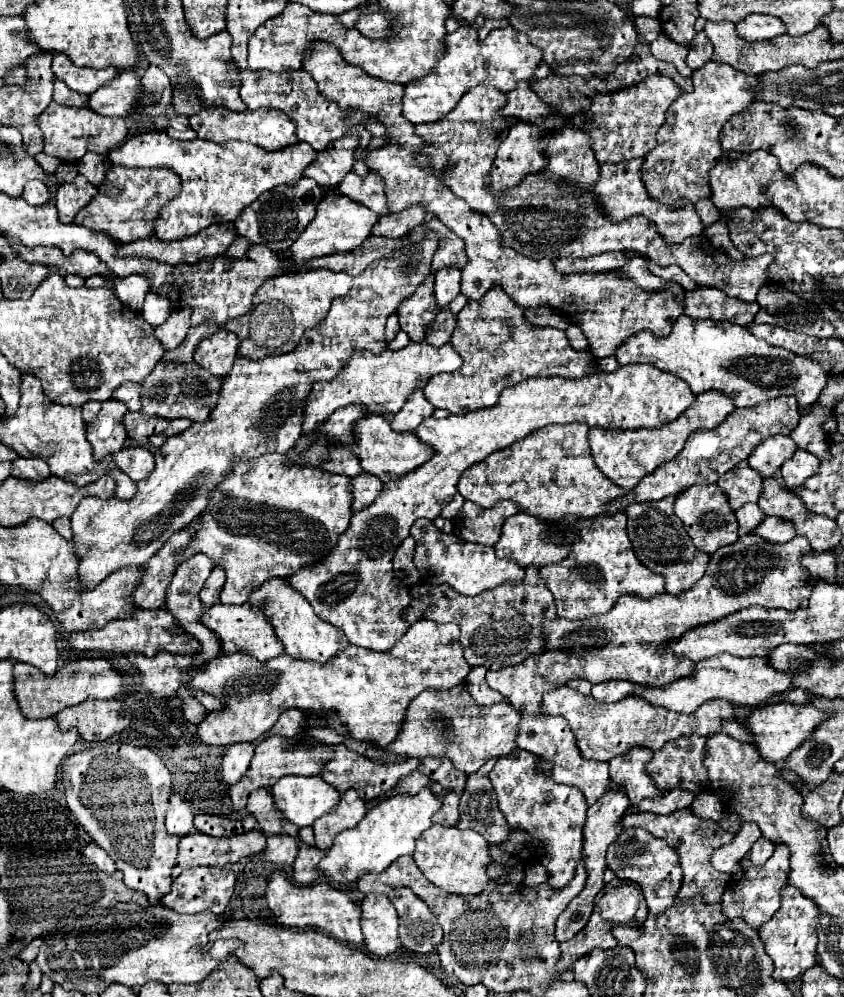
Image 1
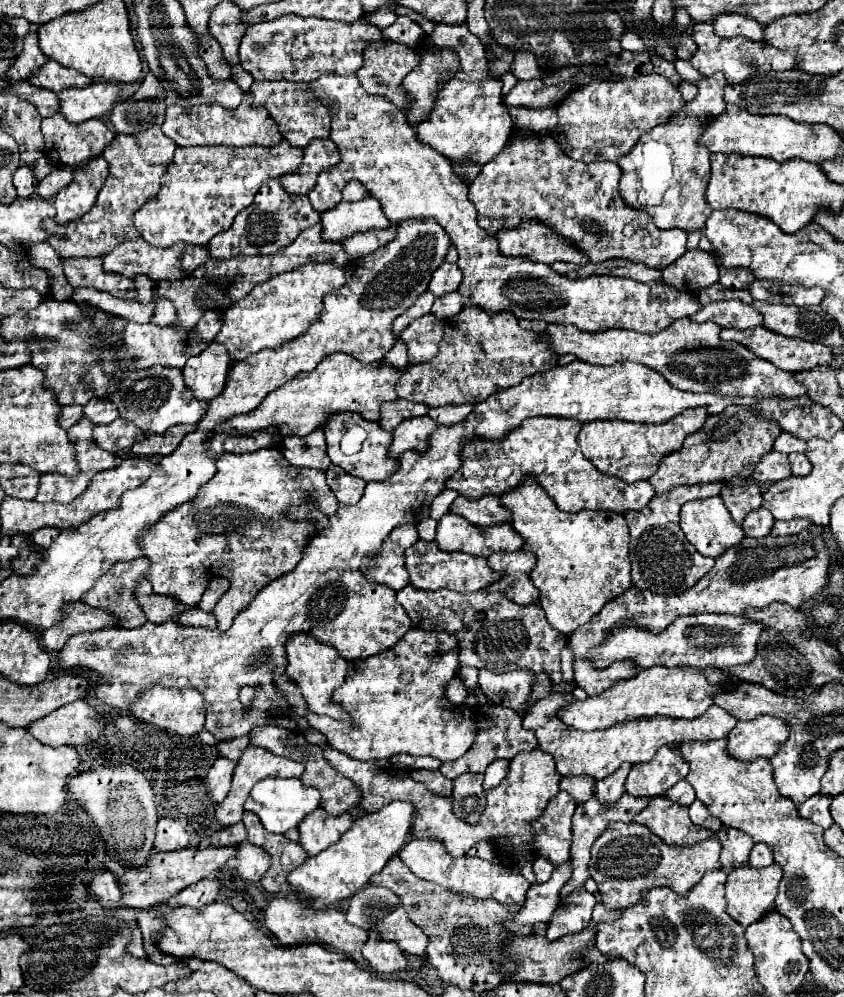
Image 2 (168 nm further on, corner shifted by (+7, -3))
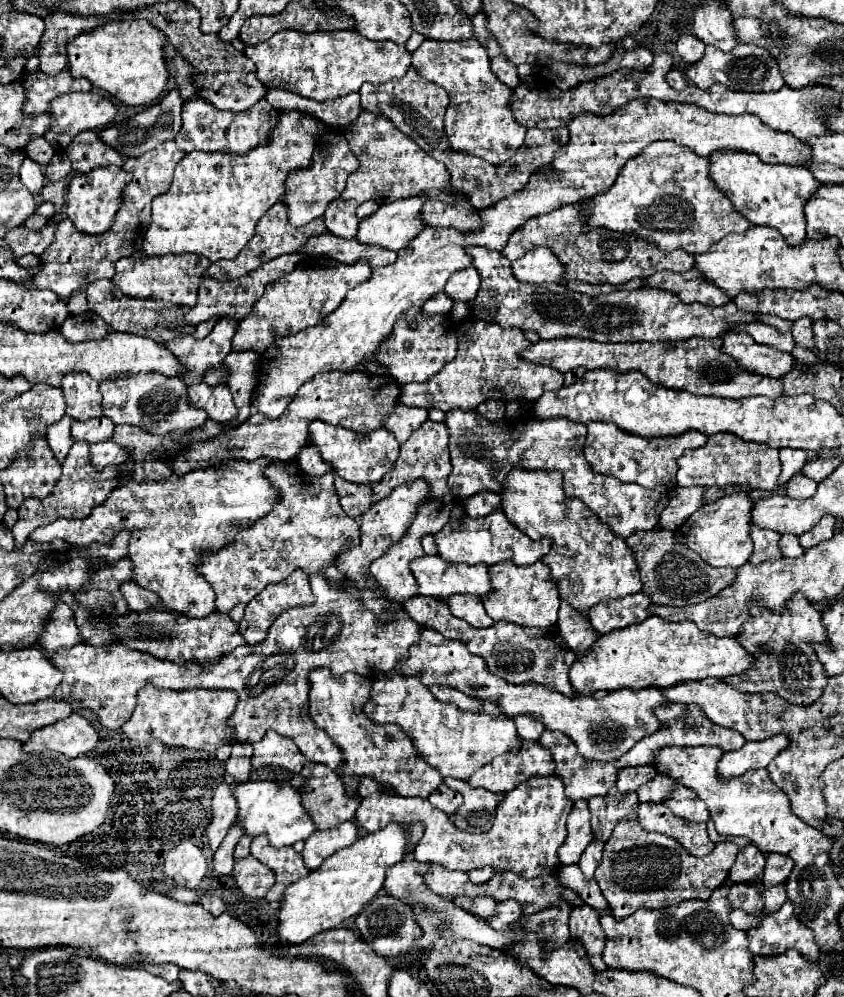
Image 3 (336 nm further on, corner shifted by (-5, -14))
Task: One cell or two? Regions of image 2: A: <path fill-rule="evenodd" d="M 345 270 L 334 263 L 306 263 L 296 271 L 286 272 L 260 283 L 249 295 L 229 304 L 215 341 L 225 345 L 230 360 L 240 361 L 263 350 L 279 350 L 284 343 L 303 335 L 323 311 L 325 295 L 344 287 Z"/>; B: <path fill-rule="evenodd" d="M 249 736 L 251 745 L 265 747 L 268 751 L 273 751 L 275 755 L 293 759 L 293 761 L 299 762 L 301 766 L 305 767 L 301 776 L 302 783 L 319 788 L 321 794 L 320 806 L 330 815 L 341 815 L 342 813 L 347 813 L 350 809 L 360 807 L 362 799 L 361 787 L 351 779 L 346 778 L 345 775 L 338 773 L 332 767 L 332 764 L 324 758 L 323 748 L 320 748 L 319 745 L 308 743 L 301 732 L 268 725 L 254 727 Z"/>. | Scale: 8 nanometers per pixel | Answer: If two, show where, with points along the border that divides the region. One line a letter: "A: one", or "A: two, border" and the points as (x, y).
A: one
B: one

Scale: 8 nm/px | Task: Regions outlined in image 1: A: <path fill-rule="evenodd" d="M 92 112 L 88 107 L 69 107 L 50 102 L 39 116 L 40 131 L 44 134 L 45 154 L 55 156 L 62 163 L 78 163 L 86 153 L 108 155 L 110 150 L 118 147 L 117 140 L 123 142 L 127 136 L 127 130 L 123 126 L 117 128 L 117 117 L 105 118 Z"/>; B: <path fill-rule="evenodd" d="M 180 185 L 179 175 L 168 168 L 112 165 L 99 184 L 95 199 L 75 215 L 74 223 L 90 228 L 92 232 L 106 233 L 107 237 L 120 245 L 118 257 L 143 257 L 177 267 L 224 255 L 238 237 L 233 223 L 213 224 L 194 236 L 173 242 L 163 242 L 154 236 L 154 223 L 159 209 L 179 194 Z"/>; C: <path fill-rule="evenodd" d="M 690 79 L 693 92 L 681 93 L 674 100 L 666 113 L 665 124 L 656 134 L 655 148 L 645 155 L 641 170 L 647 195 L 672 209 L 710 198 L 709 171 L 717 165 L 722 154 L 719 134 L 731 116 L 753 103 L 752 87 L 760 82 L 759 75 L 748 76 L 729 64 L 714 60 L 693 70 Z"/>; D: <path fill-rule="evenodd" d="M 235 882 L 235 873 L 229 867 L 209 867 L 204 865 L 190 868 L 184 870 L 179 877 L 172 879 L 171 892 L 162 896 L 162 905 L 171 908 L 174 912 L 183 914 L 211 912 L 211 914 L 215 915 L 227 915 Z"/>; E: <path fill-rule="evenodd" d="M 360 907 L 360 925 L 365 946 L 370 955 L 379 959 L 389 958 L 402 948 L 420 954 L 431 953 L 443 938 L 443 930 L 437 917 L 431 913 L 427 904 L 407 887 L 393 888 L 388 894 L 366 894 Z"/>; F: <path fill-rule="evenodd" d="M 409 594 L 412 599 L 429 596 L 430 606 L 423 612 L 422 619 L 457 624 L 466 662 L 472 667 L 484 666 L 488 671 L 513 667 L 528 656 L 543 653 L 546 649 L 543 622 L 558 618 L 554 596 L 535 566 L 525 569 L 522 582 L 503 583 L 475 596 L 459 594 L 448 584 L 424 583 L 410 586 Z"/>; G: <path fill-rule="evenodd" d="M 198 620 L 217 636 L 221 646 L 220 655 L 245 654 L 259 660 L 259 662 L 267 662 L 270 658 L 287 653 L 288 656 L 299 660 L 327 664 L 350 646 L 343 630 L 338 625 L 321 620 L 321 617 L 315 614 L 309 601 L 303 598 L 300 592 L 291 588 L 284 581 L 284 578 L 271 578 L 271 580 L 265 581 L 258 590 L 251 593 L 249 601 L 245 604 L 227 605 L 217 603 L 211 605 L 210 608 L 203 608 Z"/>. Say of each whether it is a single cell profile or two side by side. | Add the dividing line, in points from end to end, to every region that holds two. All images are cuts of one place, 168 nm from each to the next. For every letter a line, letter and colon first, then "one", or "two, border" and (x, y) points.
A: one
B: two, border (153, 236), (149, 235), (120, 245)
C: one
D: one
E: two, border (386, 894), (397, 914), (398, 938), (403, 947)
F: one
G: two, border (248, 602), (260, 607), (264, 611), (285, 652)

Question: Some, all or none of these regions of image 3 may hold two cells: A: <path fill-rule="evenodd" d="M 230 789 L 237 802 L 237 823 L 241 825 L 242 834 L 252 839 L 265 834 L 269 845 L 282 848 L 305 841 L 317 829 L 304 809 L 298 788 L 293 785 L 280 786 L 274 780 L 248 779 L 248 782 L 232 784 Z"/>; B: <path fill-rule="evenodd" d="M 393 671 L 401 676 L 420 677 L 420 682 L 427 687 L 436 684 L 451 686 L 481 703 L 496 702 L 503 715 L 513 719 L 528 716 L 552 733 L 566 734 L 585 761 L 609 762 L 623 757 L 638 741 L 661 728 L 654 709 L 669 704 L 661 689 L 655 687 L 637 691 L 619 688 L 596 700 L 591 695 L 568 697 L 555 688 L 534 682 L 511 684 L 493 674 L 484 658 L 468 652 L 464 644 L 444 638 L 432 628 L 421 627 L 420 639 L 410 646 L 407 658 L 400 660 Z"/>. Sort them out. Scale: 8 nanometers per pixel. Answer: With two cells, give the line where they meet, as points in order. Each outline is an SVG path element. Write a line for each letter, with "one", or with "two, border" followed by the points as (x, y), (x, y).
A: one
B: one

